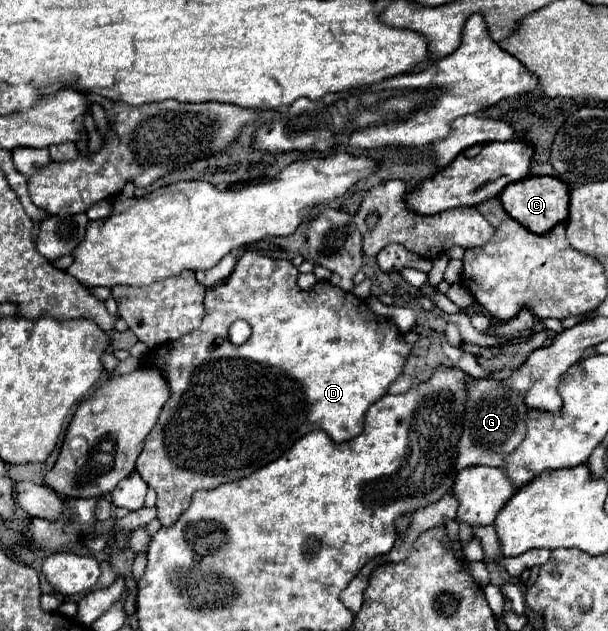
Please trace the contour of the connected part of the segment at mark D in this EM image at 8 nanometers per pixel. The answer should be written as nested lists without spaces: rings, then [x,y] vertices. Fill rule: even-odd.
[[[248,250],[238,260],[238,264],[236,264],[236,268],[234,268],[234,272],[230,274],[228,280],[220,282],[220,286],[214,286],[206,292],[206,298],[204,298],[206,316],[202,320],[202,326],[198,330],[182,336],[180,340],[166,342],[166,344],[156,346],[156,348],[152,348],[144,354],[142,364],[146,368],[162,370],[166,374],[166,380],[168,380],[168,386],[170,386],[170,398],[168,398],[166,406],[162,408],[156,426],[146,436],[144,450],[142,450],[142,454],[138,456],[138,462],[136,462],[136,472],[158,494],[156,508],[158,508],[158,520],[162,522],[162,526],[172,526],[180,518],[180,514],[190,506],[190,498],[196,490],[212,490],[212,488],[218,488],[220,484],[234,482],[234,480],[250,476],[258,468],[280,458],[298,438],[302,438],[302,434],[308,434],[312,430],[324,430],[334,442],[352,440],[364,428],[364,414],[366,414],[368,406],[372,406],[376,400],[380,400],[386,394],[390,382],[394,382],[400,376],[402,366],[406,364],[406,356],[410,354],[412,346],[406,344],[400,338],[400,330],[390,318],[376,316],[364,300],[356,298],[350,292],[340,290],[338,286],[332,286],[330,282],[318,282],[310,292],[302,292],[296,284],[296,278],[298,278],[298,270],[290,260],[274,260],[274,258],[256,254],[254,250]],[[238,318],[246,320],[252,326],[252,336],[242,346],[234,346],[228,340],[228,328]]]

